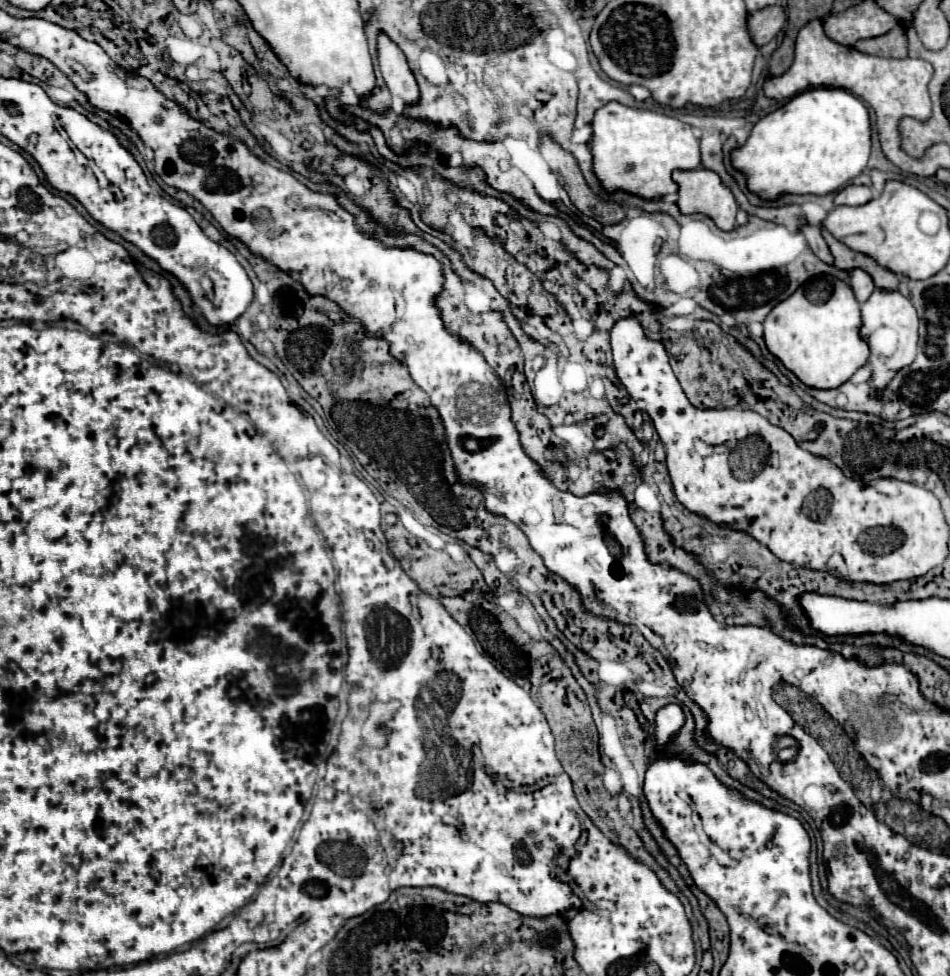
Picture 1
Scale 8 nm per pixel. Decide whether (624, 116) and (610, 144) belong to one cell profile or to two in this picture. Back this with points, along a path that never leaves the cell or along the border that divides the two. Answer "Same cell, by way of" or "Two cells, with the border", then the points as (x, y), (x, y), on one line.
Same cell, by way of (619, 131)

